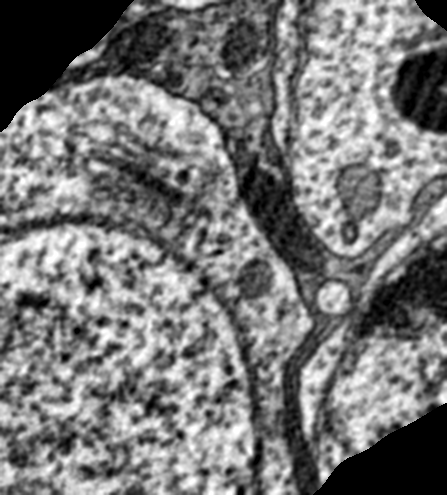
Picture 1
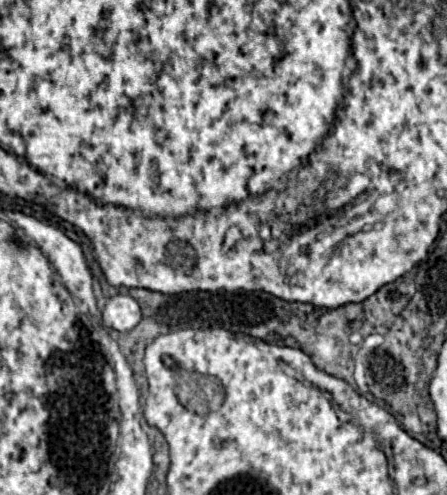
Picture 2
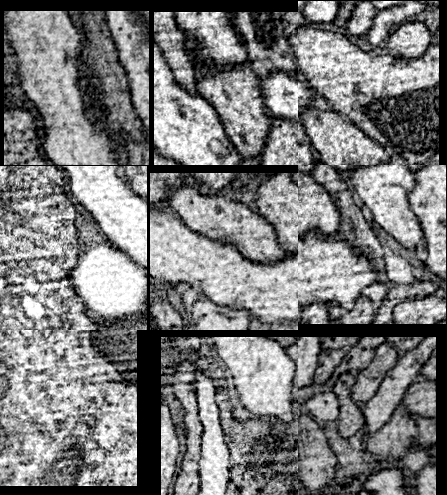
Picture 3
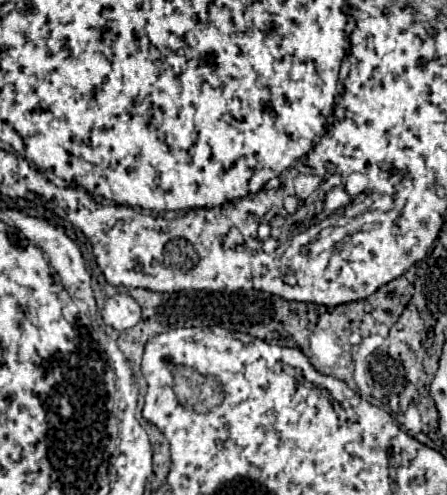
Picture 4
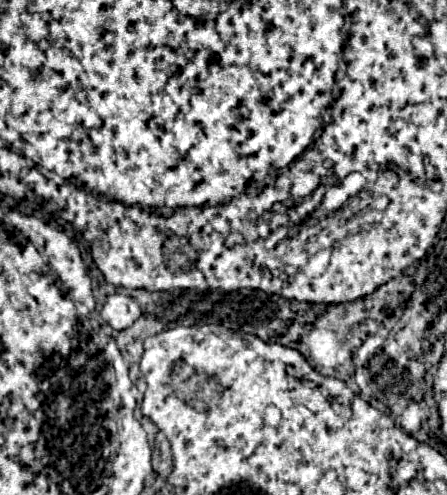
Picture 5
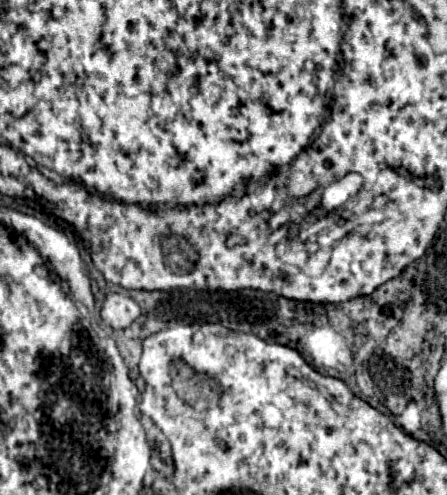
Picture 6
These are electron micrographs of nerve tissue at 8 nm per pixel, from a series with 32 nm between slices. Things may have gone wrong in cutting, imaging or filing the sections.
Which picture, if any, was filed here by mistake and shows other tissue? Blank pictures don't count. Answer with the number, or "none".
3

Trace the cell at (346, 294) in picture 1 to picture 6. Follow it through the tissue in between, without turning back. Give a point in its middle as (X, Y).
(119, 311)

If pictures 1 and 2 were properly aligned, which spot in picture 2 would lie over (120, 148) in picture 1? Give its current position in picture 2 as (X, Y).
(363, 213)

